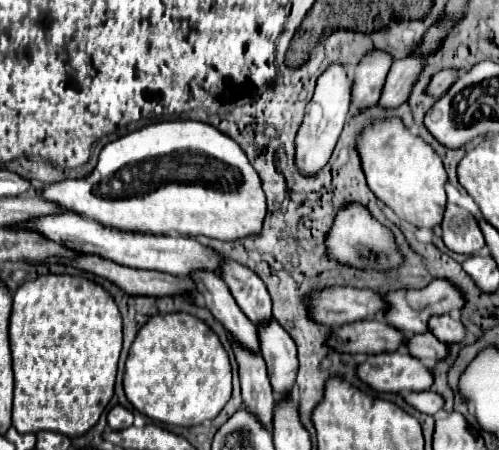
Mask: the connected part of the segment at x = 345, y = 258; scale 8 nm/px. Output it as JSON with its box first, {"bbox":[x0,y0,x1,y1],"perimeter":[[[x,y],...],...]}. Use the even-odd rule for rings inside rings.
{"bbox":[326,204,402,270],"perimeter":[[[346,204],[338,212],[334,226],[326,238],[326,246],[328,246],[328,252],[334,260],[340,260],[340,262],[346,262],[346,264],[352,264],[358,268],[380,268],[380,270],[384,270],[386,266],[396,268],[402,262],[400,254],[394,248],[392,234],[380,222],[370,218],[370,212],[360,204]]]}

